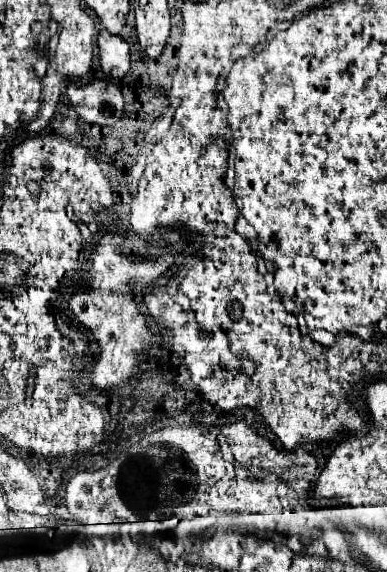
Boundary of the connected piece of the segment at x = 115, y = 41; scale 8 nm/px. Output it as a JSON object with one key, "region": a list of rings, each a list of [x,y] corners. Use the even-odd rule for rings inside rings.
{"region":[[[101,30],[97,46],[101,54],[101,70],[111,78],[123,78],[129,72],[129,44],[121,36]]]}

